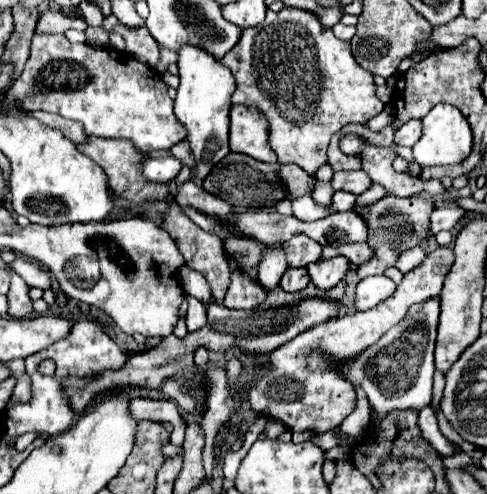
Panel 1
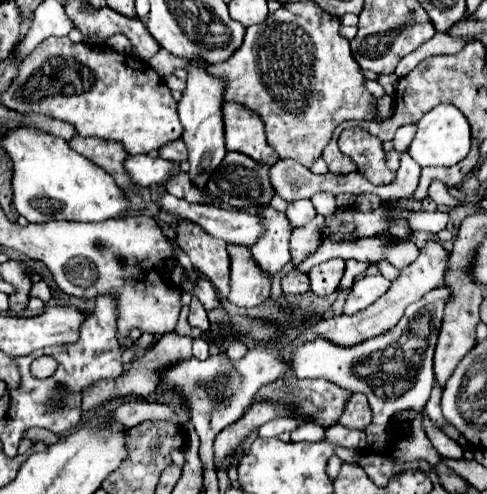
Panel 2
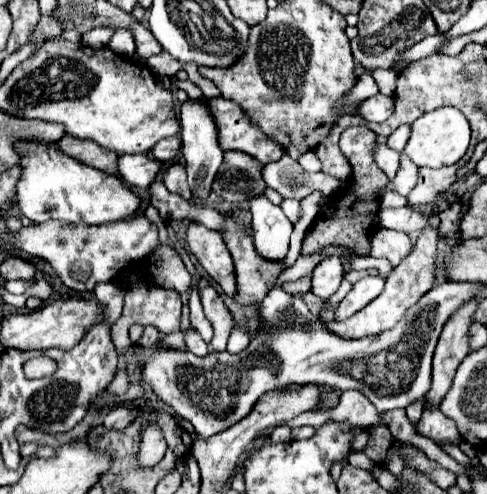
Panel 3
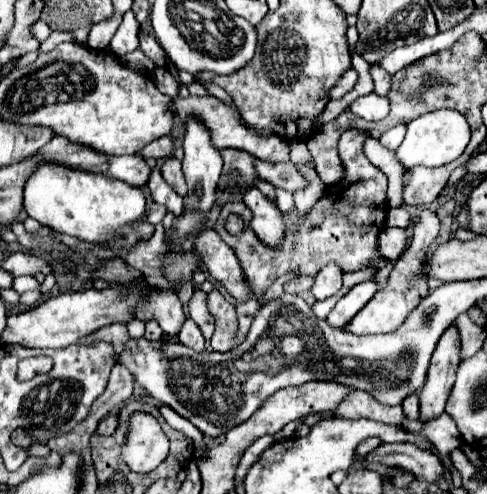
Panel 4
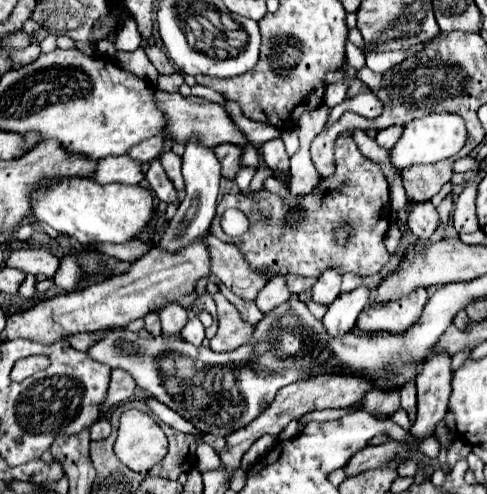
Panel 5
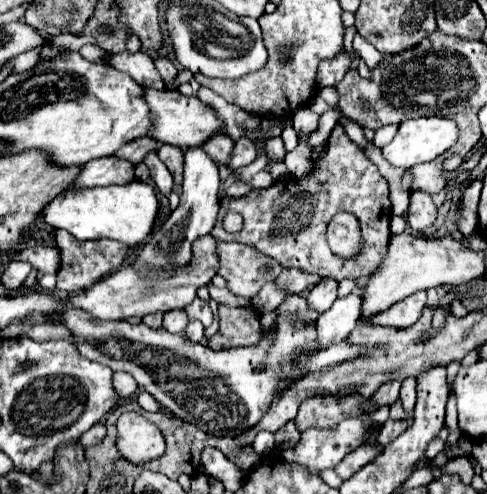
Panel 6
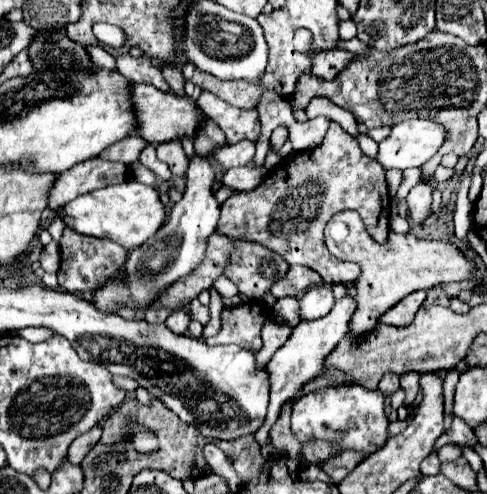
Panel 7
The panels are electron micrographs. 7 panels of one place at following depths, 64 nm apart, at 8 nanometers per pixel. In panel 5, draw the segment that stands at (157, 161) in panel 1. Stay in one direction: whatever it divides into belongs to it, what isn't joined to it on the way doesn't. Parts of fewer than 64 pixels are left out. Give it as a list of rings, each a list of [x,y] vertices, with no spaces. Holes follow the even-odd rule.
[[[112,156],[112,158],[100,158],[96,162],[96,170],[88,176],[96,184],[140,184],[144,180],[144,174],[140,170],[140,162],[128,158],[128,156]]]

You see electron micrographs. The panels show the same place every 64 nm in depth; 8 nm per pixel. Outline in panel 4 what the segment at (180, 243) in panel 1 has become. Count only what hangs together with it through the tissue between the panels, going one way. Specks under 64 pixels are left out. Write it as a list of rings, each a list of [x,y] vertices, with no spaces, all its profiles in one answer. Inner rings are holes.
[[[212,228],[198,232],[194,248],[202,256],[210,276],[218,280],[230,296],[236,300],[250,300],[254,296],[252,286],[244,280],[244,270],[240,268],[236,254]]]

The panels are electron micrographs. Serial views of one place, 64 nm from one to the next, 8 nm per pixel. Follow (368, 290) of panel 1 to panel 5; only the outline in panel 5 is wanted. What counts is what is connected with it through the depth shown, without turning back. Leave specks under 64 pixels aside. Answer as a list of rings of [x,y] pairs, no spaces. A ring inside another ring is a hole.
[[[358,286],[356,290],[348,292],[348,294],[340,294],[328,306],[328,312],[322,318],[322,324],[328,332],[328,336],[338,338],[338,336],[344,336],[346,332],[354,330],[356,320],[358,320],[360,312],[366,308],[368,300],[370,300],[370,290],[364,286]]]

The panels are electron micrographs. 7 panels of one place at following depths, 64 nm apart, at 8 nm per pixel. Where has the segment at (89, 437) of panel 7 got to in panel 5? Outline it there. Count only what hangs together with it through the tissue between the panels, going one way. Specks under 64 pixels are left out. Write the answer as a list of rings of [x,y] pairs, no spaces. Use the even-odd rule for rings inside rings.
[[[100,420],[100,422],[94,422],[94,424],[90,426],[90,440],[92,440],[92,442],[104,440],[108,434],[110,434],[110,422]]]

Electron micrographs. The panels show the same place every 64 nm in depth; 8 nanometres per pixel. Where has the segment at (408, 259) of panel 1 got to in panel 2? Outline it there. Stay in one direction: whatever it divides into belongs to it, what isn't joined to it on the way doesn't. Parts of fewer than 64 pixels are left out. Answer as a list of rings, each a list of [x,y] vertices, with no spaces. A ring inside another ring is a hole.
[[[376,234],[372,238],[364,238],[364,240],[356,240],[356,242],[322,242],[320,248],[308,256],[308,262],[302,260],[300,264],[296,264],[298,272],[308,274],[312,266],[326,262],[330,258],[356,258],[362,262],[376,262],[376,260],[388,260],[390,264],[394,264],[396,268],[404,268],[410,262],[416,260],[416,256],[420,254],[420,250],[414,246],[412,240],[404,238],[392,238],[392,236],[384,236],[384,234]]]

